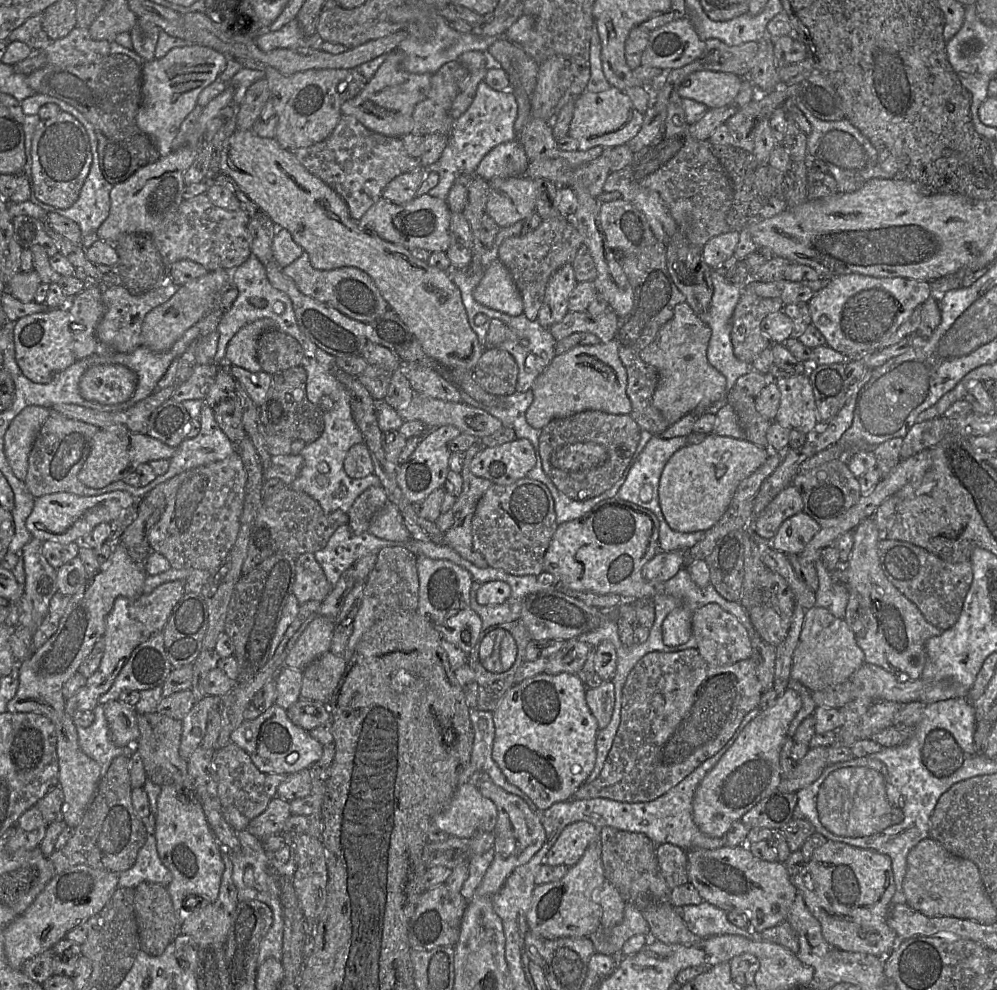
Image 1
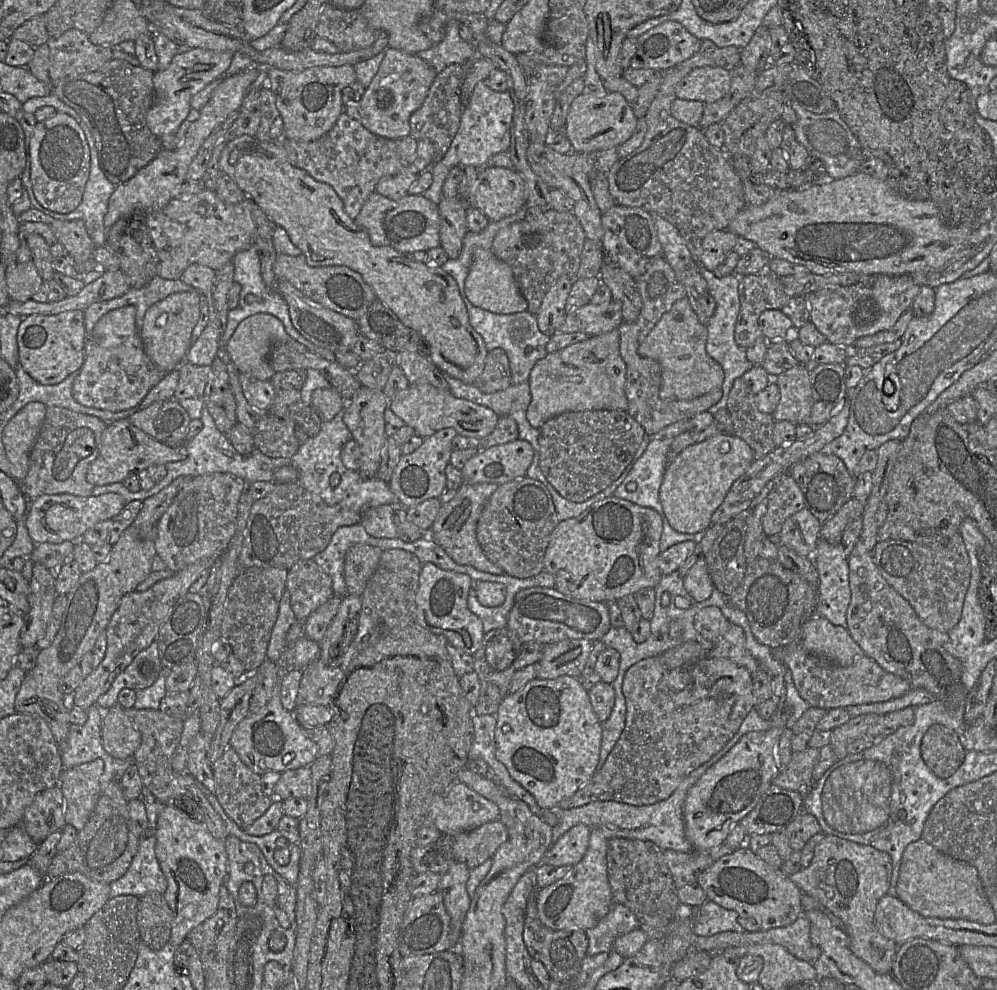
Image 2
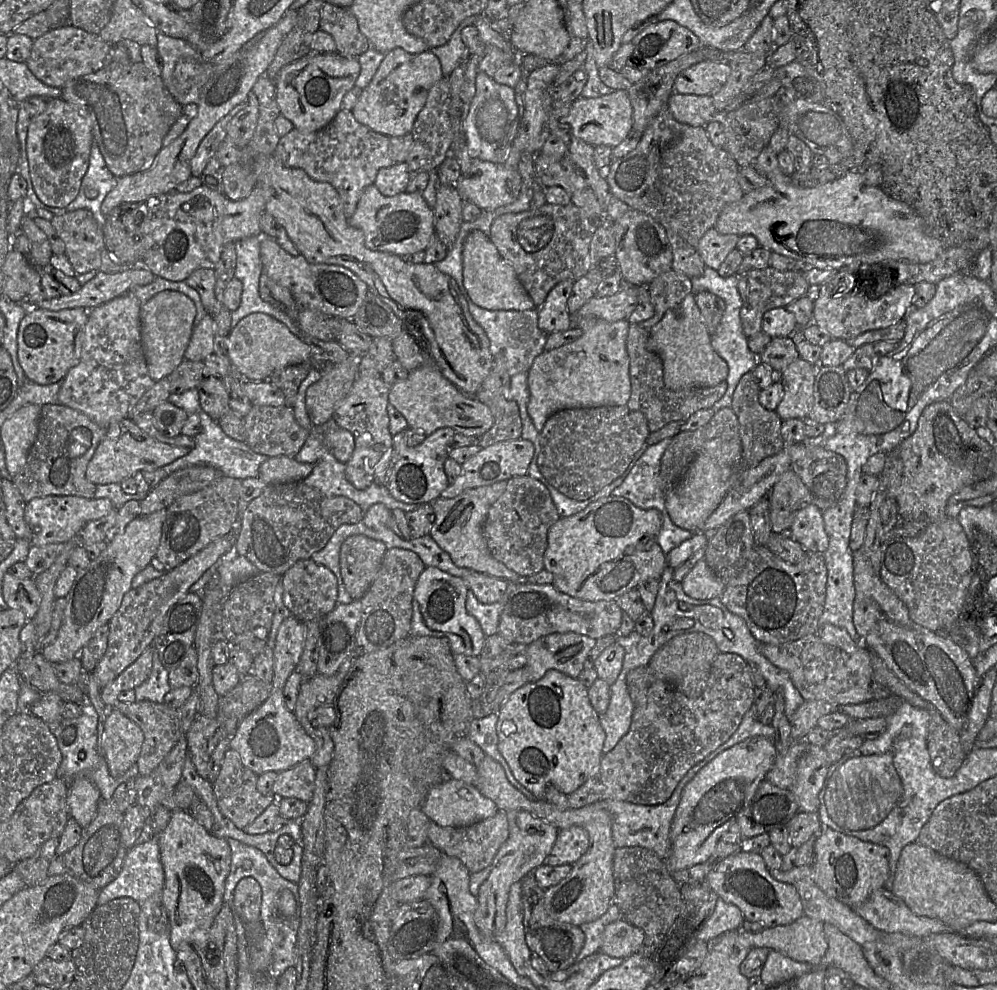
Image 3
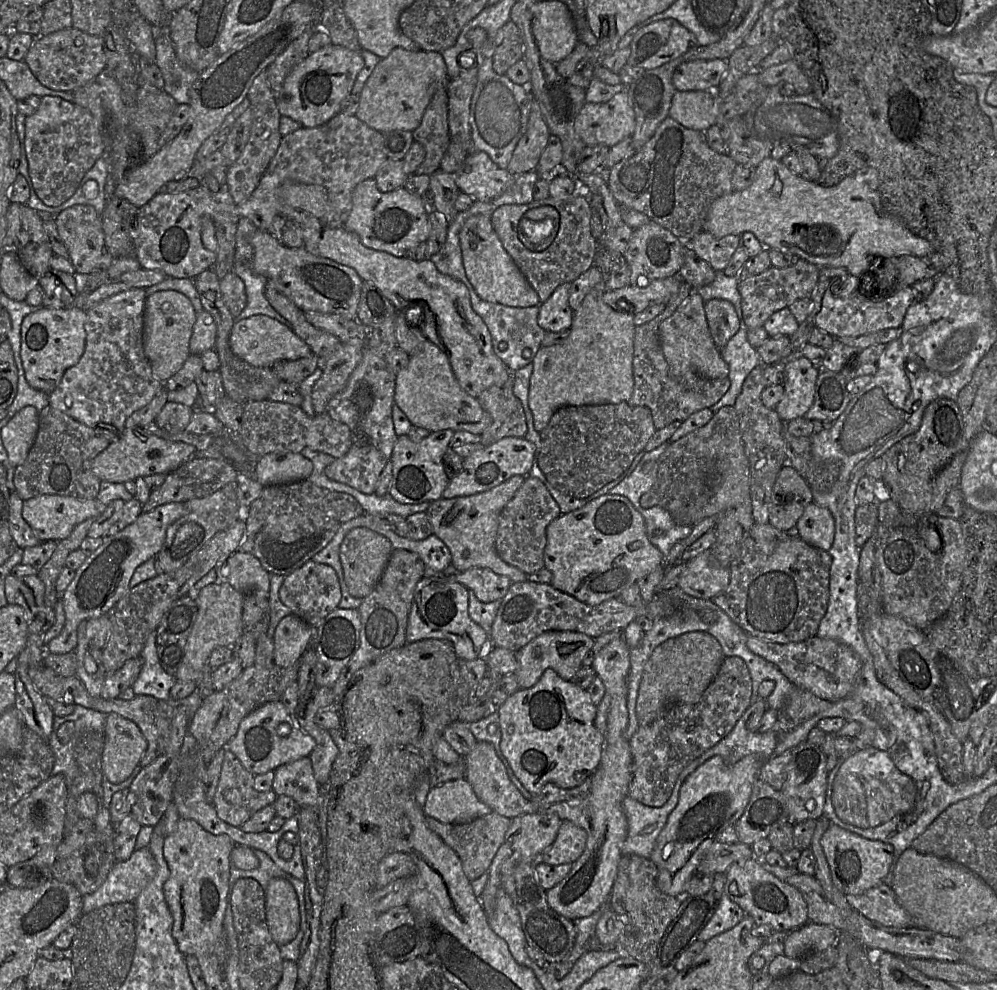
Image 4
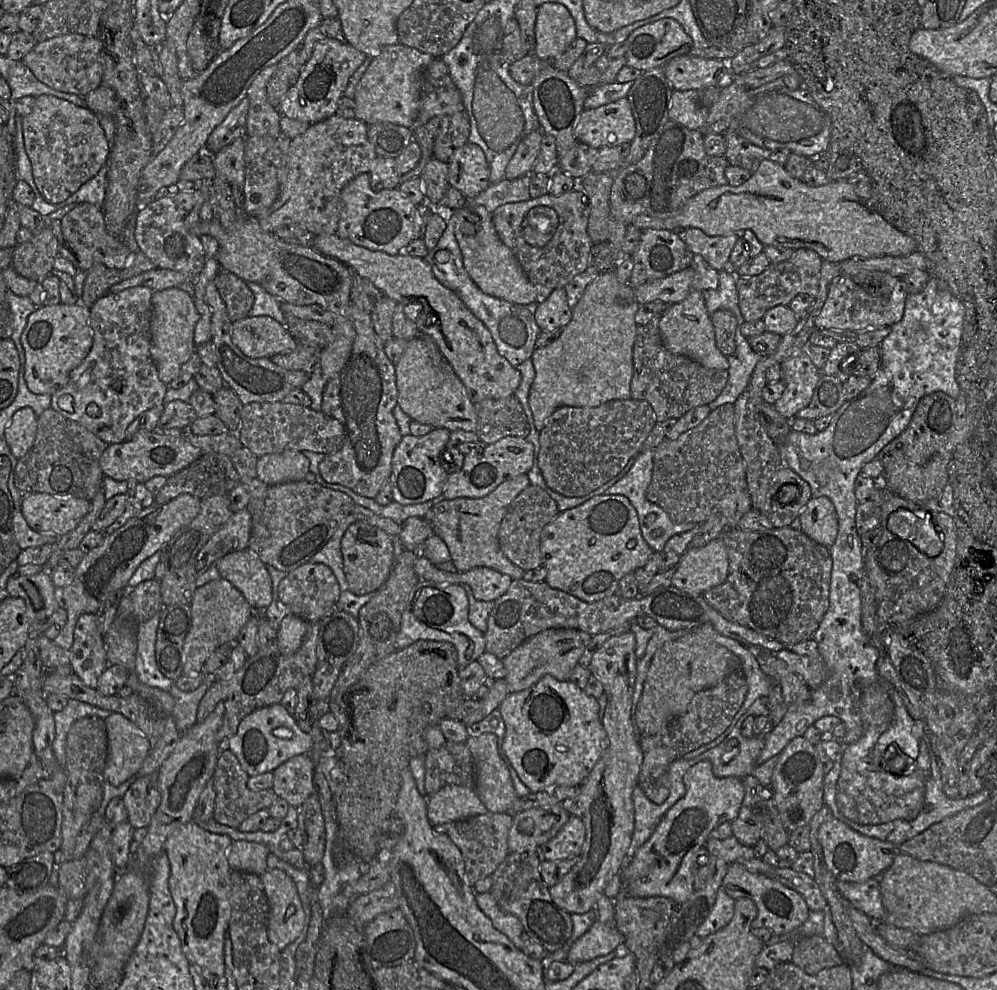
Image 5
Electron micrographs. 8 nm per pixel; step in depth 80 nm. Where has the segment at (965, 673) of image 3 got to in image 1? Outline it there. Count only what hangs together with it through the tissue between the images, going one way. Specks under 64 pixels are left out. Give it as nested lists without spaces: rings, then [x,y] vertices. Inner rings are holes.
[[[874,517],[864,519],[854,530],[854,545],[847,565],[849,601],[845,621],[864,652],[865,663],[917,680],[927,660],[925,644],[942,630],[930,624],[917,606],[904,596],[885,576],[878,553],[881,532]]]

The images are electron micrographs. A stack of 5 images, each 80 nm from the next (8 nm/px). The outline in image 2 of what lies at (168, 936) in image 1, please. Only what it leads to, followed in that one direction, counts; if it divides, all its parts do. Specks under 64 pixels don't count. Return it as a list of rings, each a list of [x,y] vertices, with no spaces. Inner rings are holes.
[[[149,892],[139,898],[137,923],[140,940],[153,950],[162,949],[171,936],[173,912],[163,894]]]

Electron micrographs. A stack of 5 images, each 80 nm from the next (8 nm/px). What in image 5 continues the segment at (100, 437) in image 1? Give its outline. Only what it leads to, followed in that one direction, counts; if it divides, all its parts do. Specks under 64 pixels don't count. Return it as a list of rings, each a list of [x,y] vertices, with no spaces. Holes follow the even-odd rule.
[[[160,430],[139,431],[131,440],[111,444],[100,457],[104,476],[116,481],[135,480],[144,483],[155,476],[169,477],[184,469],[203,454],[187,439],[162,433]]]

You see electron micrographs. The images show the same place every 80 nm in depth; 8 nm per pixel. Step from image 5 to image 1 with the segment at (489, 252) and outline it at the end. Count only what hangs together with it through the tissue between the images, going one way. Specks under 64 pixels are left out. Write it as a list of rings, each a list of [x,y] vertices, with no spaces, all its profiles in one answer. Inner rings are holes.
[[[499,259],[485,267],[483,277],[473,291],[473,297],[479,304],[507,315],[523,314],[521,294],[509,270]]]

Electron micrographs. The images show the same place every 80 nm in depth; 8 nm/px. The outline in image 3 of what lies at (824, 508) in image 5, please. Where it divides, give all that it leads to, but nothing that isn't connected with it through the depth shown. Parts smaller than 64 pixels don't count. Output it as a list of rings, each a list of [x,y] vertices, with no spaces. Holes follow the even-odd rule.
[[[813,503],[798,511],[787,535],[812,553],[824,553],[829,545],[823,512]]]

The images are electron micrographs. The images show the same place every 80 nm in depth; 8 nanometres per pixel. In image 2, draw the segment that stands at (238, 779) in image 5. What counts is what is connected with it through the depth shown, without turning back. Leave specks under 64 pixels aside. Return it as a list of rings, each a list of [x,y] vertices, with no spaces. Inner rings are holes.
[[[227,747],[222,756],[213,764],[215,779],[215,795],[226,815],[233,820],[242,830],[246,830],[270,807],[274,796],[265,795],[261,788],[261,776],[252,771],[240,759],[237,752]]]

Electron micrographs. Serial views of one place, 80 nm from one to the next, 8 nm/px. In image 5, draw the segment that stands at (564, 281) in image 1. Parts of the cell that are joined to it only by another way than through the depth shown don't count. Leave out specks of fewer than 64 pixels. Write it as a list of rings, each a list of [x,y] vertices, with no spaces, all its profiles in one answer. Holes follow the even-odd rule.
[[[565,288],[555,289],[543,303],[538,304],[535,321],[542,332],[560,331],[572,319]]]

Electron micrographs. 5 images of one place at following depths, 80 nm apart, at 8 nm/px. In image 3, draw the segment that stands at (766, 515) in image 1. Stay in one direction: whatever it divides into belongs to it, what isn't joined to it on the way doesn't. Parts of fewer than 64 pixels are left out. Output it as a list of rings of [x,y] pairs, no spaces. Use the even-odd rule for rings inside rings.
[[[789,469],[774,484],[768,495],[773,533],[787,533],[799,510],[812,503],[812,495],[799,476]]]

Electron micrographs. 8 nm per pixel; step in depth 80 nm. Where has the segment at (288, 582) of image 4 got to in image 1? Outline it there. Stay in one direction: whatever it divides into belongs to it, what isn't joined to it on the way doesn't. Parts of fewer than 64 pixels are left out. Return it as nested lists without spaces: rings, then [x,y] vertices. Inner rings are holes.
[[[303,553],[296,558],[293,593],[300,605],[311,600],[323,602],[332,588],[314,553]]]

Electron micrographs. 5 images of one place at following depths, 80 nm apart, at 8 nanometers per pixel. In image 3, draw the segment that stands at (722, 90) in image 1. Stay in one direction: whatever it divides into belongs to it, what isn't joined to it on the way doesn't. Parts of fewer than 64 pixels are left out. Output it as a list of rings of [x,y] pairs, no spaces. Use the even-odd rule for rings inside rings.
[[[704,60],[683,70],[674,83],[674,91],[680,94],[713,95],[727,81],[731,73],[730,66],[725,60]]]

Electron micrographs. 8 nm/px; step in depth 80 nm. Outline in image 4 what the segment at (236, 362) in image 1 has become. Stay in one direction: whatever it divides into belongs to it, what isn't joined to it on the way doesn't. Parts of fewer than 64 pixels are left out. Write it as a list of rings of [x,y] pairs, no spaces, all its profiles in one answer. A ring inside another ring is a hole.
[[[262,314],[235,321],[229,336],[229,346],[237,357],[252,366],[263,368],[272,368],[277,361],[297,360],[312,354],[310,347],[291,328]]]

